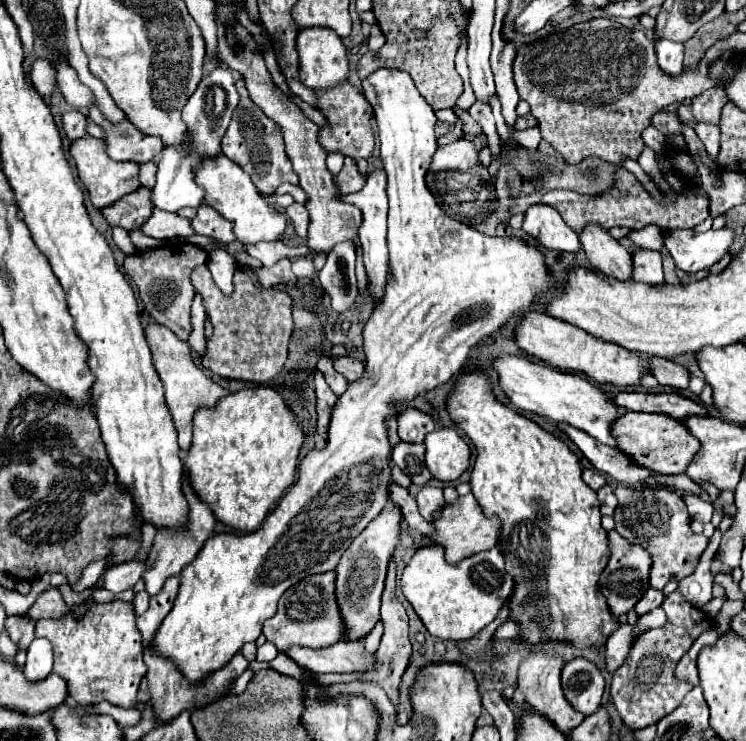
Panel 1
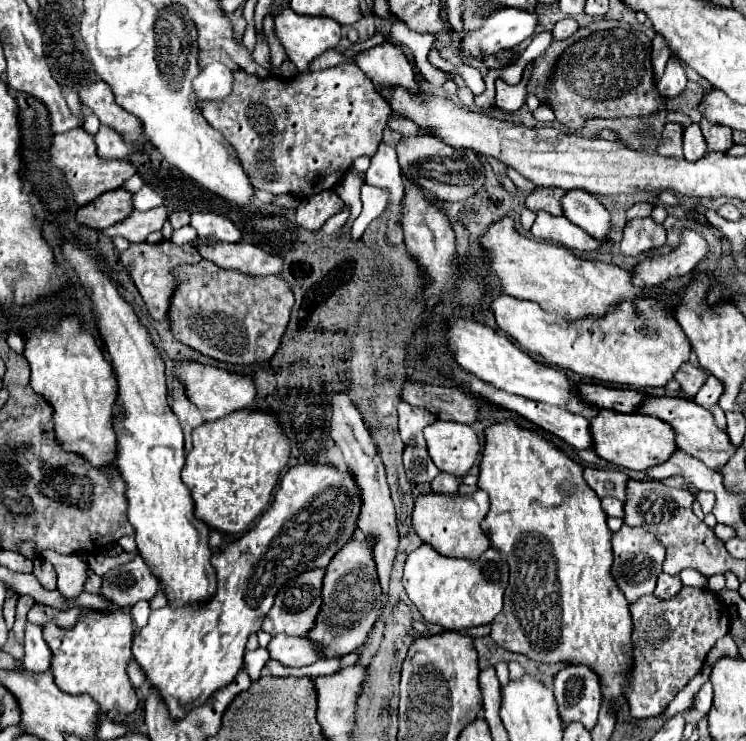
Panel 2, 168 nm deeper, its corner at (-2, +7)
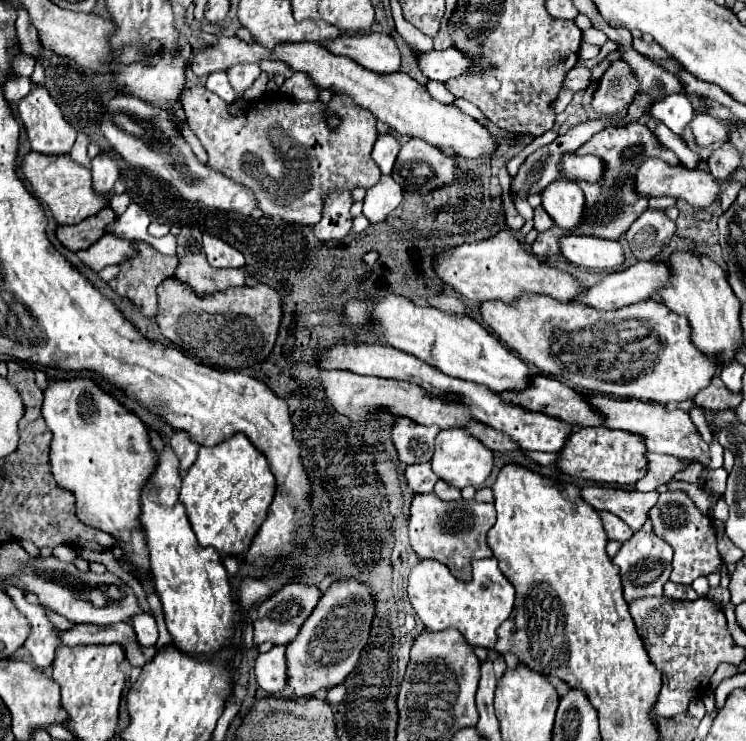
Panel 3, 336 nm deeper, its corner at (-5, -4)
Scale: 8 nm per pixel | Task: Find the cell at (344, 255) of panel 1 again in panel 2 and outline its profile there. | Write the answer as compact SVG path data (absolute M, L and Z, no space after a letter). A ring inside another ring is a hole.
M363 184L361 186L361 202L363 202L363 210L351 226L353 228L353 238L359 238L365 232L367 224L371 220L375 220L379 214L383 214L383 210L387 208L387 192L383 192L383 188Z

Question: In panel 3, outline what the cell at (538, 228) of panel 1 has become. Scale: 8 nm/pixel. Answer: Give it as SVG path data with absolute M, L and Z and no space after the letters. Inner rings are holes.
M564 235L558 239L562 255L574 265L590 267L596 271L612 271L624 263L622 247L618 241L598 239L592 235Z

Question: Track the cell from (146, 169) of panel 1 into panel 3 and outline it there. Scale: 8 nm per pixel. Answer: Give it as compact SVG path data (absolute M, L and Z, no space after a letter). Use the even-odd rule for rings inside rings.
M122 193L122 195L114 195L114 197L110 199L110 207L112 207L112 209L118 213L118 215L122 215L130 203L132 203L132 197L130 197L128 193Z

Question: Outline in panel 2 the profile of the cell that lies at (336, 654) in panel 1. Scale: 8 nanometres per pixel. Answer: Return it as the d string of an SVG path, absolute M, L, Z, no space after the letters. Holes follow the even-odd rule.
M287 634L273 636L267 650L273 660L281 662L283 666L293 666L293 668L309 666L321 658L319 646L315 646L313 642L305 638L295 638Z

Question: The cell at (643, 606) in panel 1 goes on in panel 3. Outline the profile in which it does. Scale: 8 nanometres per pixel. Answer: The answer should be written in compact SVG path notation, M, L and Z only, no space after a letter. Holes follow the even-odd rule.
M668 581L664 585L664 595L670 599L690 599L690 601L694 601L698 597L690 585L676 585L672 581Z

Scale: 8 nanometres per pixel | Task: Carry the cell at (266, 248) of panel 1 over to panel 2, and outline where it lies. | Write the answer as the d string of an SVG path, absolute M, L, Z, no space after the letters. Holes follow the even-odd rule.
M339 212L339 214L333 216L333 218L331 218L319 232L325 232L325 234L333 234L333 232L337 232L337 230L349 220L349 216L351 216L349 212Z

